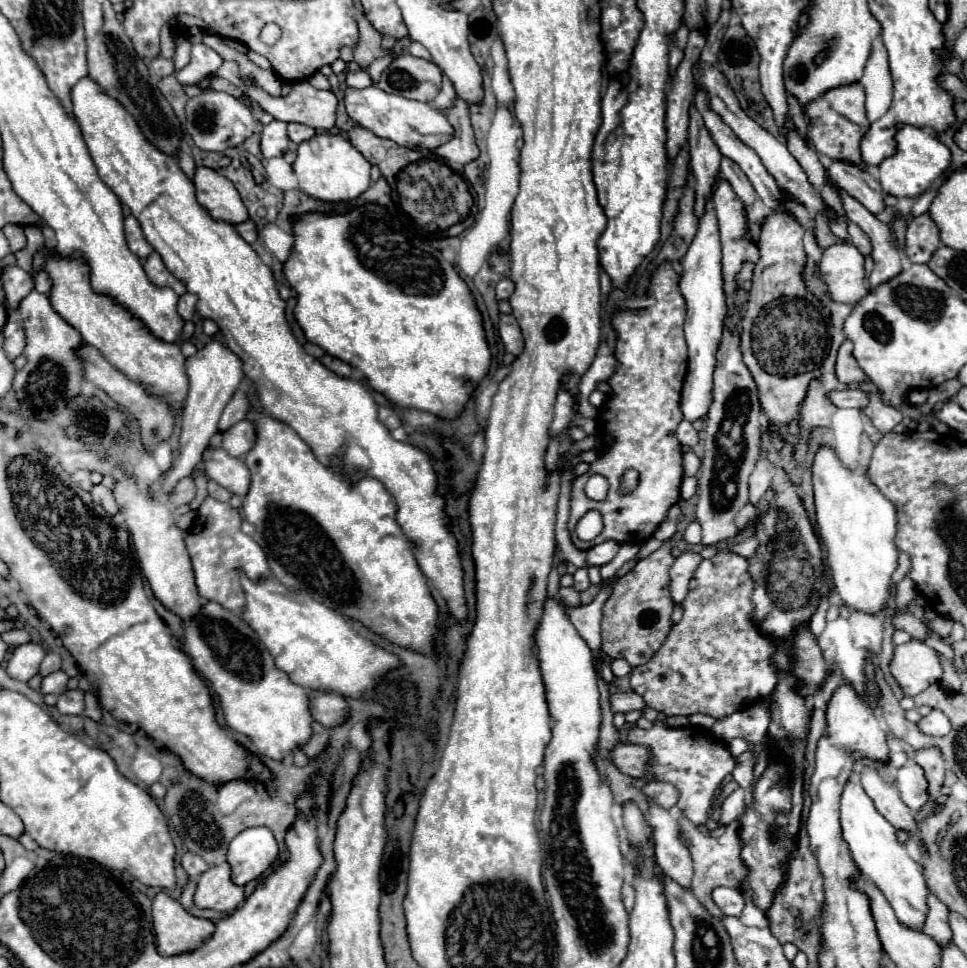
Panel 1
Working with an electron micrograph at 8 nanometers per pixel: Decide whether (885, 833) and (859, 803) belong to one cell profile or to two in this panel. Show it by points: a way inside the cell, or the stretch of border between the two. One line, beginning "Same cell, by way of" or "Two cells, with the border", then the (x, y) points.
Same cell, by way of (873, 821)

